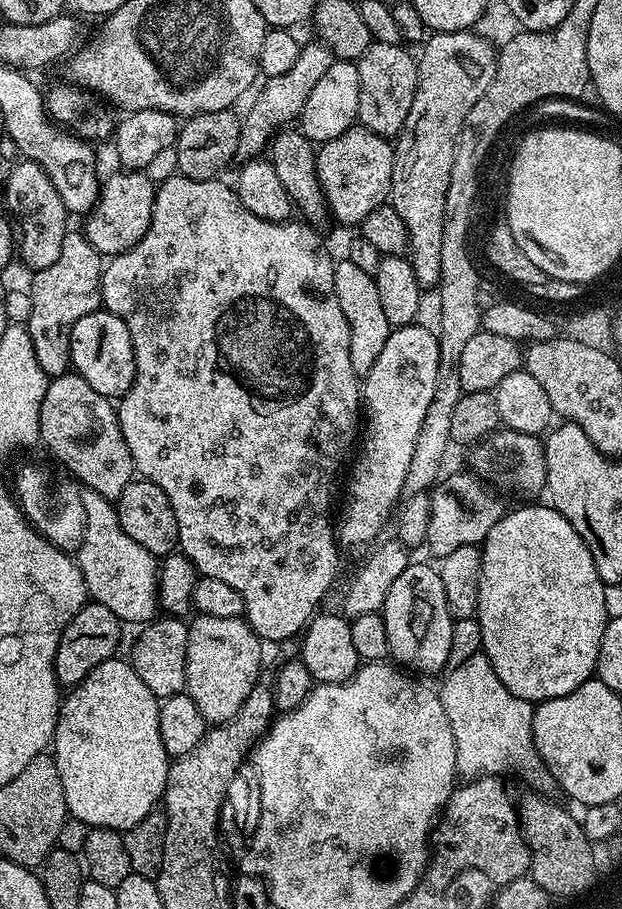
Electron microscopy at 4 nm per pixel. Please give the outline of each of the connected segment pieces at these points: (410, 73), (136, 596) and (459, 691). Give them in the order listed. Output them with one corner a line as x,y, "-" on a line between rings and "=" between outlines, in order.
403,43
371,44
356,64
358,70
358,120
374,134
389,138
399,137
404,129
406,114
418,86
417,57
403,48
=
85,489
83,499
86,512
86,528
76,561
83,572
89,597
106,606
121,623
151,623
159,611
157,602
157,557
130,538
118,522
115,505
102,498
97,491
=
483,651
475,652
466,662
451,665
444,678
444,685
439,685
438,691
450,730
454,730
457,773
469,781
482,776
499,777
504,774
500,772
514,768
531,791
551,797
557,791
556,780
532,744
533,701
510,694

